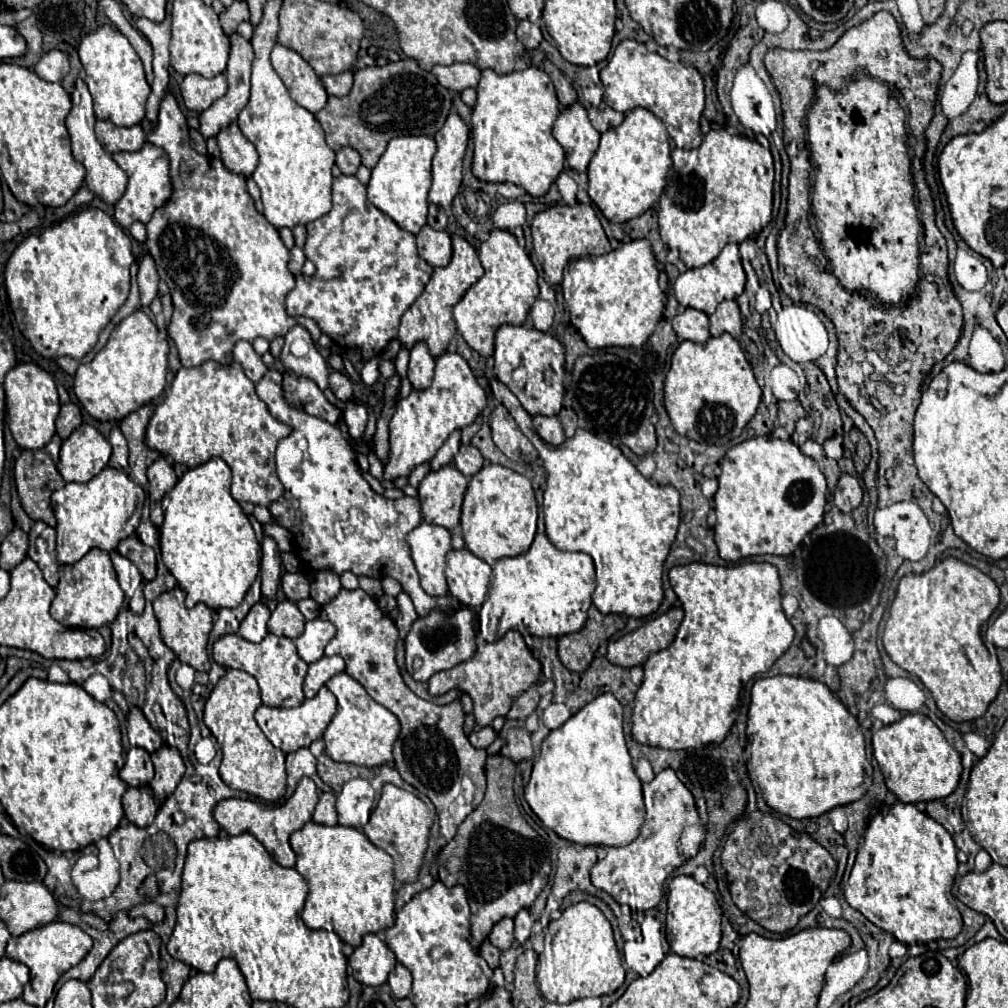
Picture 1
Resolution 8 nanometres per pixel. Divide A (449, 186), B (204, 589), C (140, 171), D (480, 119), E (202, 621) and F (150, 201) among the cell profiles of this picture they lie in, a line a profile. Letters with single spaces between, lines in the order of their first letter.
A
B
C F
D
E

